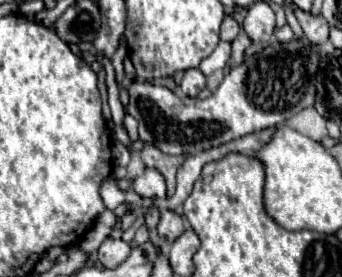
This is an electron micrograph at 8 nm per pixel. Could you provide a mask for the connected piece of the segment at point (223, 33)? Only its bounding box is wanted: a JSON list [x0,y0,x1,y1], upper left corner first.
[220,16,240,42]

